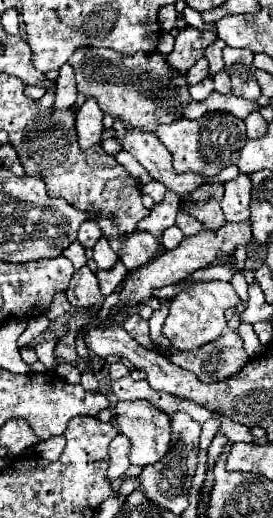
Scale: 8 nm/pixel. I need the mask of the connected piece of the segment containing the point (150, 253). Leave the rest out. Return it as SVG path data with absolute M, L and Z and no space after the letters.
M132 232L130 238L126 240L124 248L122 248L120 262L128 270L134 270L134 268L146 264L148 260L152 260L158 254L160 254L160 244L152 234L148 234L148 232Z

